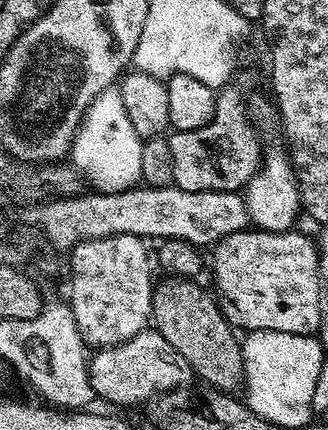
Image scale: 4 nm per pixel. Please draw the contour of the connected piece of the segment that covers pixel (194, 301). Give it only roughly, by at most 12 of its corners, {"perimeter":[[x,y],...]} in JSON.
{"perimeter":[[192,278],[153,290],[151,323],[207,387],[244,387],[241,337]]}

